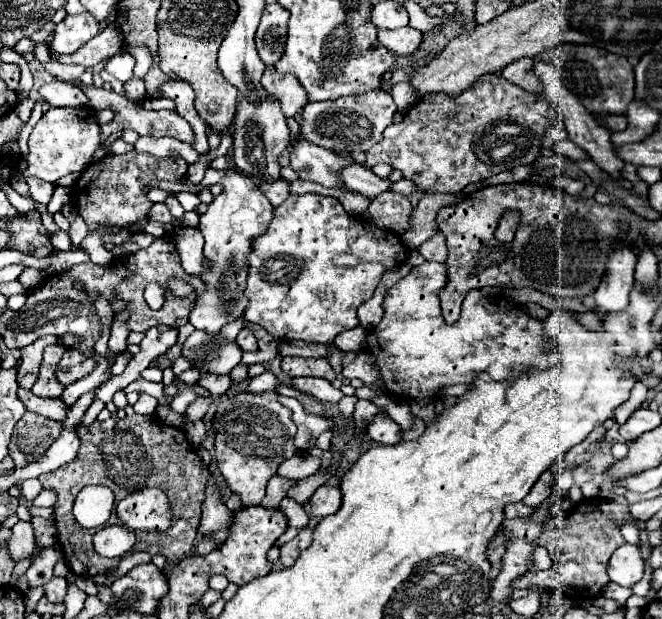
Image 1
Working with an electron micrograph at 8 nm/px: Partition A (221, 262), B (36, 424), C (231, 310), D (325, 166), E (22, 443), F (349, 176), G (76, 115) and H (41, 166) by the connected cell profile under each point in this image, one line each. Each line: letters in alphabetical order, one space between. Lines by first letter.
A C
B E
D
F
G H

